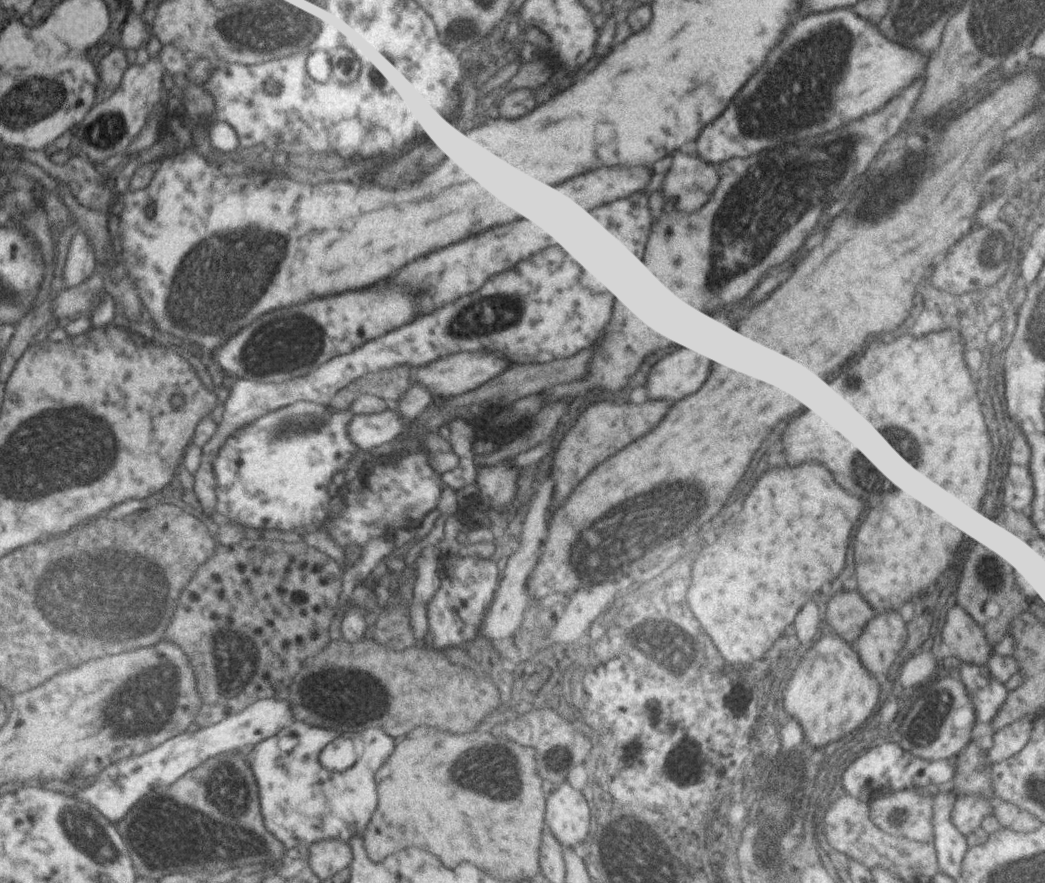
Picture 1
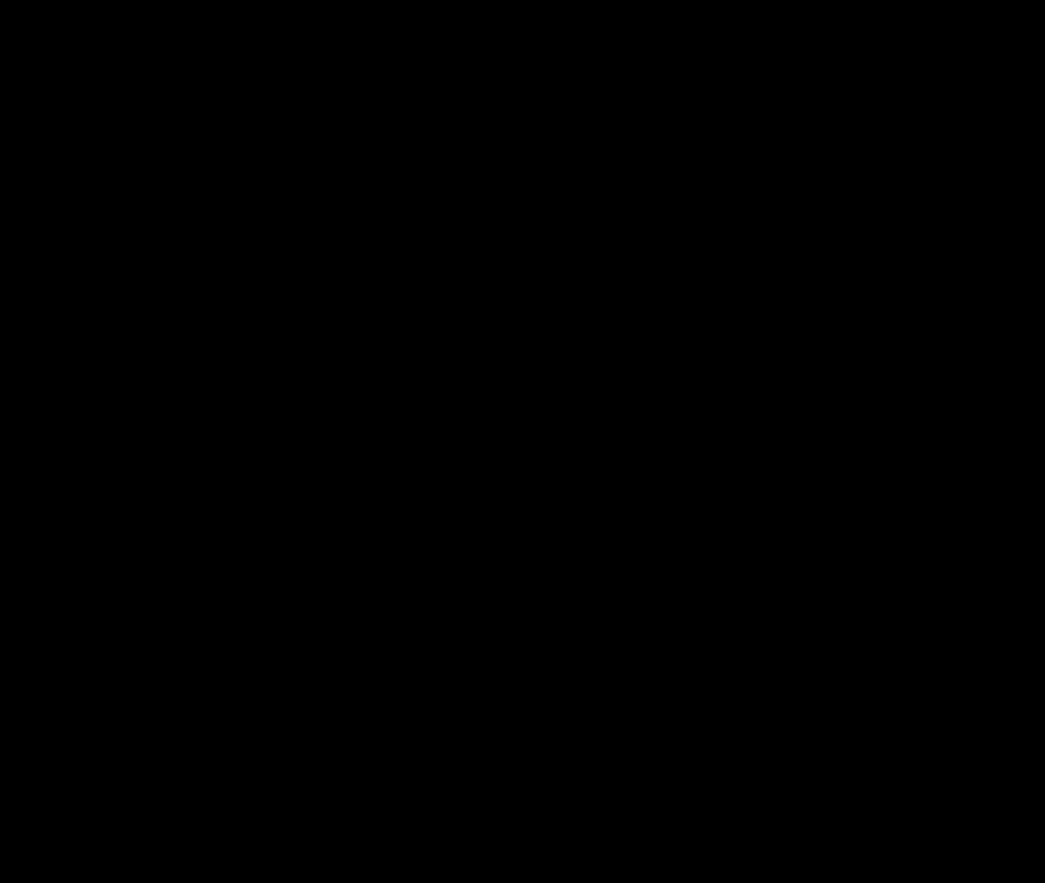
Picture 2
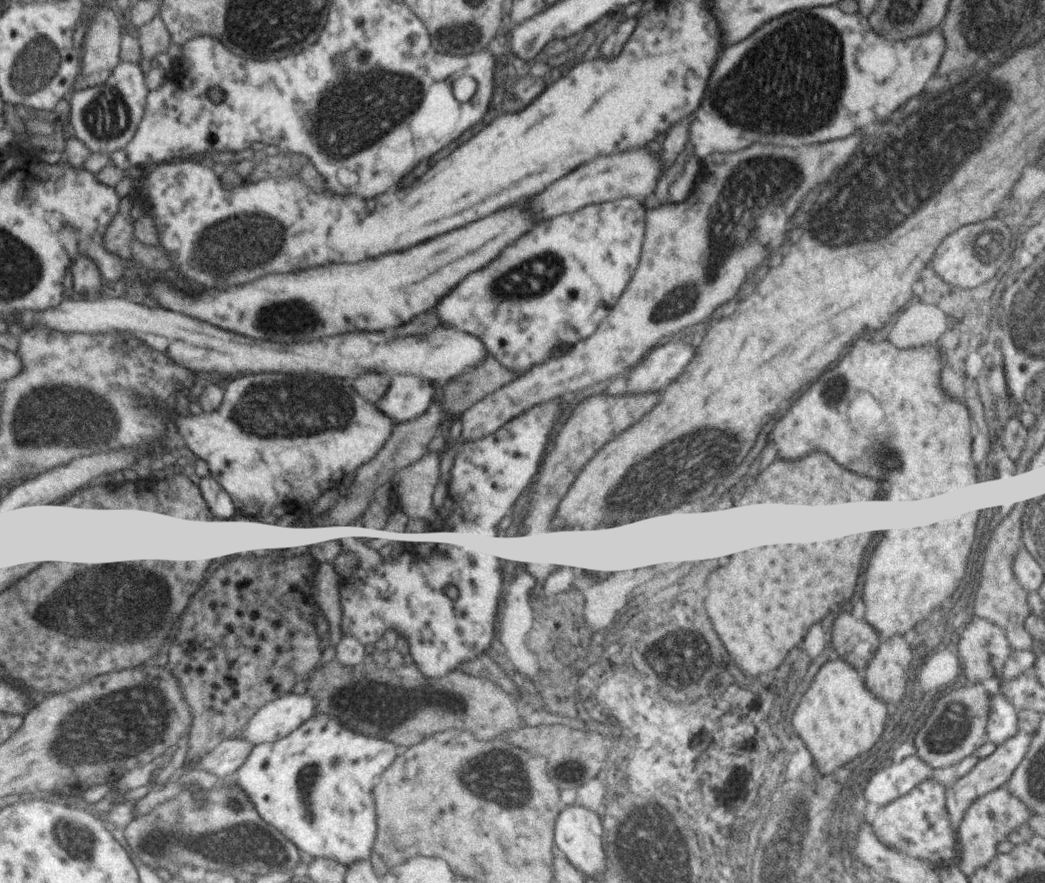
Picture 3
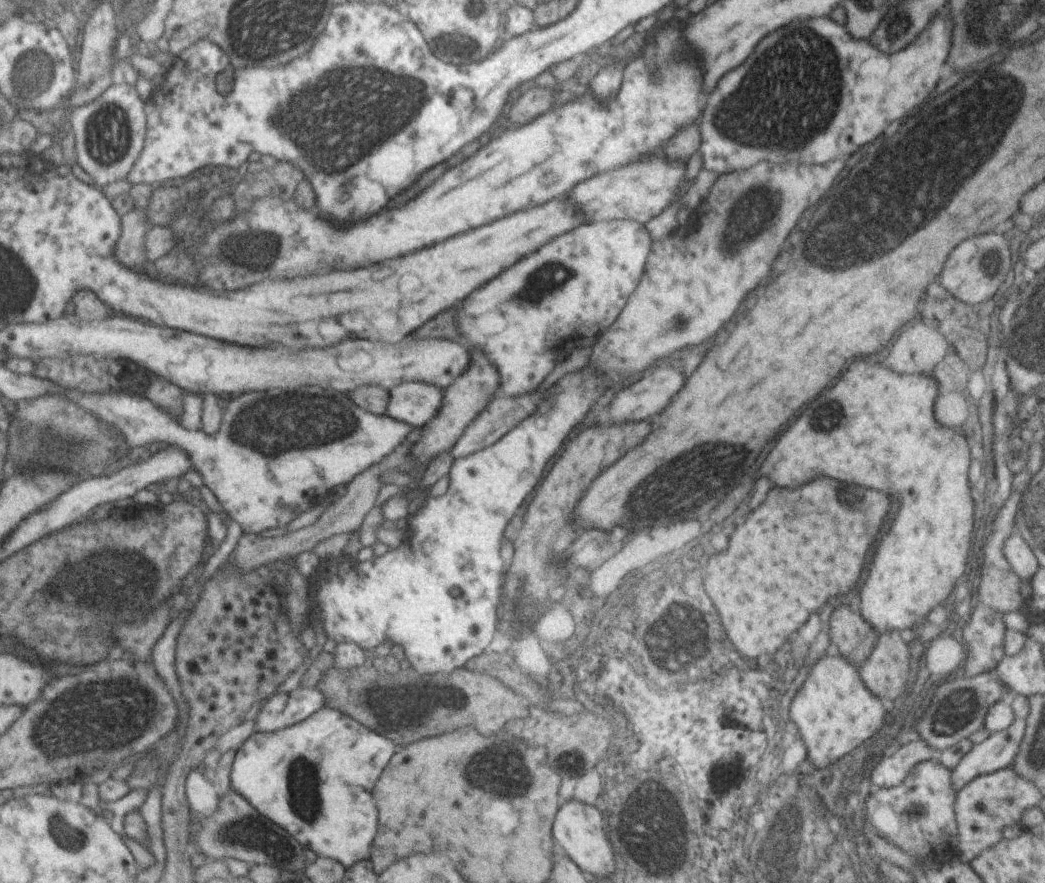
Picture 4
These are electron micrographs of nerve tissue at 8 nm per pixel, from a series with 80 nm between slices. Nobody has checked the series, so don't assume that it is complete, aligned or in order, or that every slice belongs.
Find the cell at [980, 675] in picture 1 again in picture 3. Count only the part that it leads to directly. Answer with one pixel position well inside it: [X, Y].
[1003, 724]

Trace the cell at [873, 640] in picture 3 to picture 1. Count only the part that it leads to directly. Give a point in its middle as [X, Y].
[847, 615]

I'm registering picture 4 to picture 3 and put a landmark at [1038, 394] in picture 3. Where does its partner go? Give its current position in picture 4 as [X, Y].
[1039, 411]

